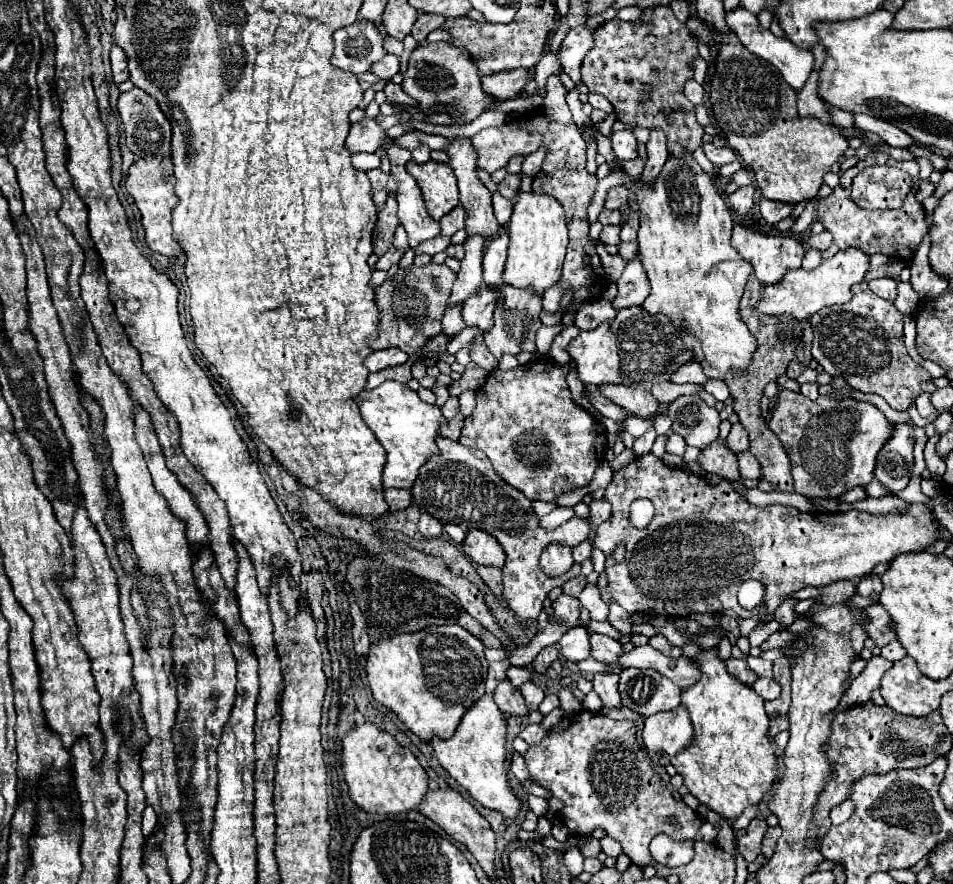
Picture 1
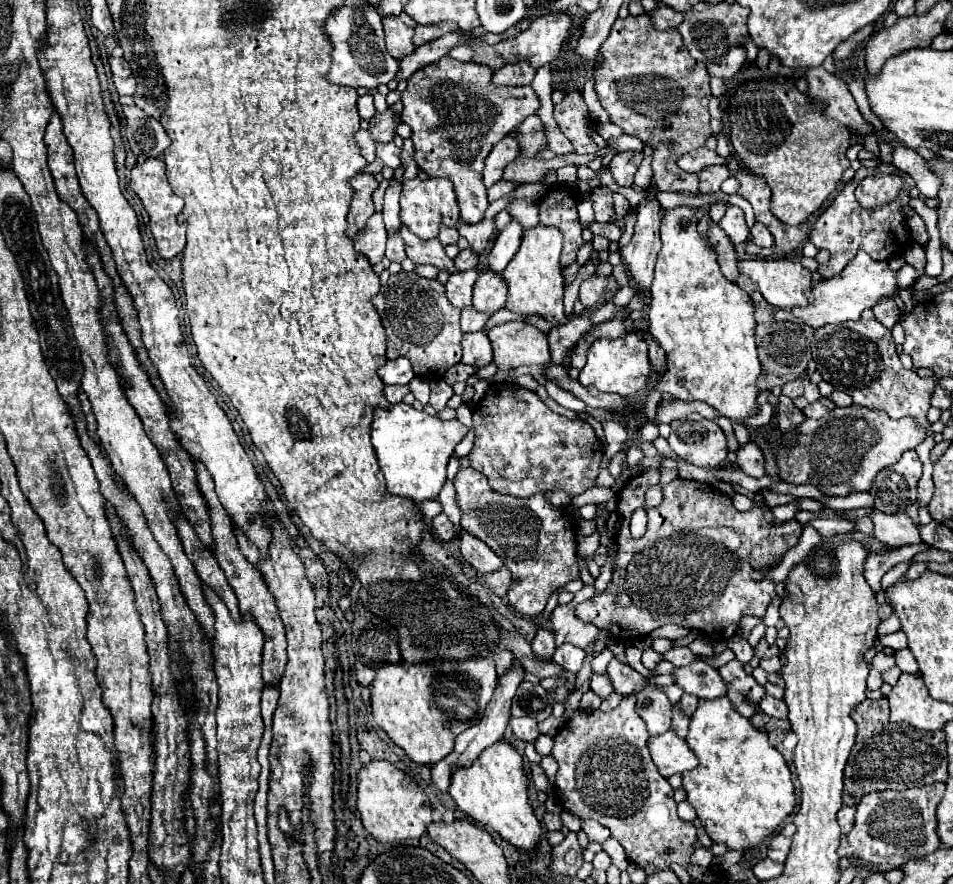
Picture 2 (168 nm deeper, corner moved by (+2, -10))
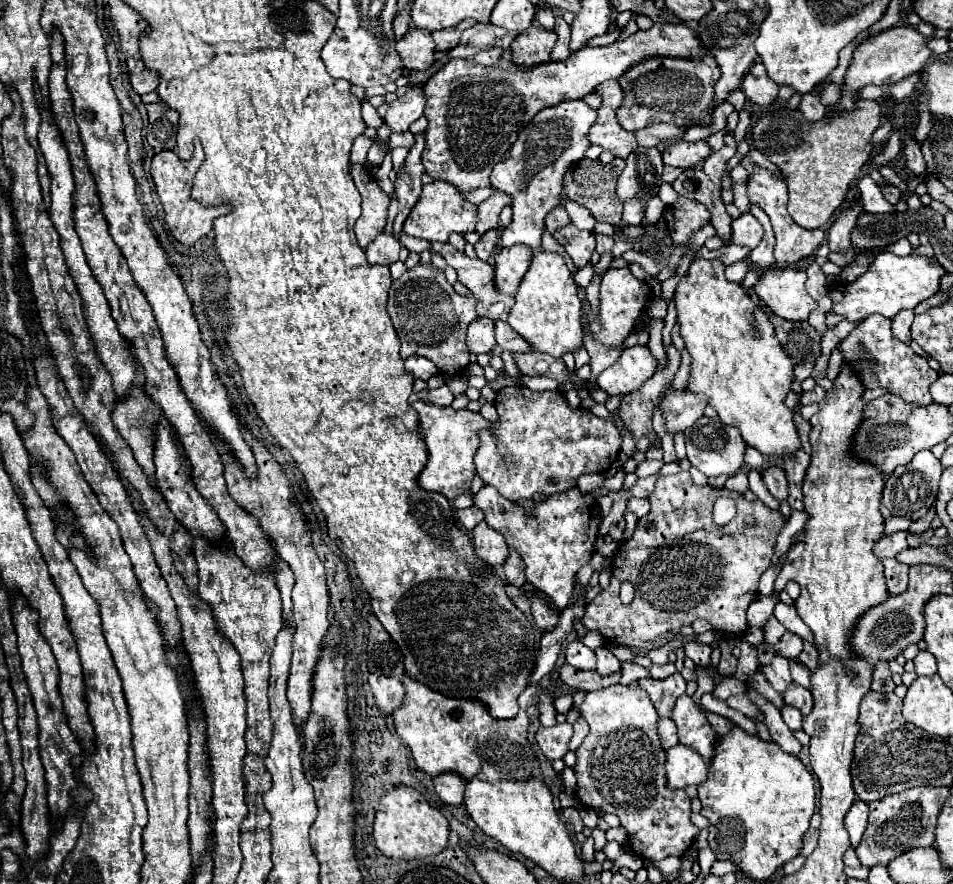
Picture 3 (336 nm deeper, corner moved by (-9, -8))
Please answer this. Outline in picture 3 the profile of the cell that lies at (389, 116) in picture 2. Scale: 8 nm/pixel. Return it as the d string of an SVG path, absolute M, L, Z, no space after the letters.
M408 86L408 92L388 104L388 112L384 116L384 124L392 132L408 132L410 124L416 122L424 114L424 92L422 86Z

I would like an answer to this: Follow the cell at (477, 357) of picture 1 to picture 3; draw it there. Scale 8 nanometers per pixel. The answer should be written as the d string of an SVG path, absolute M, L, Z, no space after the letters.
M476 318L468 326L468 338L466 346L472 354L490 354L492 348L496 346L494 338L494 322L488 318Z

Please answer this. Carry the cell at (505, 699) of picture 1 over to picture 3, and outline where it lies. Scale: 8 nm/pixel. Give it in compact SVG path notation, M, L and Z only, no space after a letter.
M556 724L552 728L540 726L536 730L536 742L546 758L562 758L568 752L568 742L572 738L572 724Z

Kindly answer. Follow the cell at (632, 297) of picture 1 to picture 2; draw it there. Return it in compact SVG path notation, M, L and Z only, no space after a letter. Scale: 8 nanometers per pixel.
M643 200L639 206L637 224L631 242L621 250L623 262L641 290L649 290L653 280L653 266L661 248L659 238L659 214L661 206L657 200Z

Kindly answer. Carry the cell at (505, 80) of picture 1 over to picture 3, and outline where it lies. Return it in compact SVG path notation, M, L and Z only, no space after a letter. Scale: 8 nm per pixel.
M530 26L512 42L512 62L518 68L534 68L550 60L550 52L556 42L556 32L542 26Z

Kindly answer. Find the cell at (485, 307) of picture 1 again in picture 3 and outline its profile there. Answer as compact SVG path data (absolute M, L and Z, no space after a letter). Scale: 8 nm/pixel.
M526 246L502 248L502 252L494 258L494 286L500 294L514 296L520 286L522 276L526 274L532 260L532 250Z

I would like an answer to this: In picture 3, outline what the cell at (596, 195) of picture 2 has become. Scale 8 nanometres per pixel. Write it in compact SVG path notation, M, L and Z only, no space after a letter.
M588 158L572 164L572 168L568 168L564 176L564 188L568 198L584 204L598 222L618 226L622 222L622 202L616 200L616 176L620 176L620 172L624 170L624 164L626 162L622 158L614 158L606 166L602 166L598 160L588 160Z

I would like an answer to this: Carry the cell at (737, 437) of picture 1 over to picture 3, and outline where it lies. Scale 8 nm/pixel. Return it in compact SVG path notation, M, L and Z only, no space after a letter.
M768 466L762 472L762 482L766 484L766 488L770 490L770 494L776 500L786 500L788 498L788 484L786 484L784 470L780 466Z

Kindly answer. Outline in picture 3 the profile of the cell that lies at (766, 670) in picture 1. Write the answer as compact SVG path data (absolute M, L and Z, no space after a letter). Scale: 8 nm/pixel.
M792 682L792 688L788 688L788 692L784 692L782 696L786 704L796 706L802 714L808 714L812 710L812 694L796 682Z

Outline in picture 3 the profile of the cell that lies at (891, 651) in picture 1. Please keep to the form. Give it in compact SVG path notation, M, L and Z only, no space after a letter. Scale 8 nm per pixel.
M920 650L920 654L914 658L916 664L916 674L918 676L932 676L936 674L936 658L928 654L926 650Z

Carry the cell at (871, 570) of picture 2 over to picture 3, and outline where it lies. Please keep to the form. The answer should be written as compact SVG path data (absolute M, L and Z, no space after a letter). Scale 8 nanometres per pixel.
M896 532L892 536L882 536L876 544L874 544L874 556L878 560L886 560L886 558L896 558L900 552L908 550L908 542L906 542L906 532Z

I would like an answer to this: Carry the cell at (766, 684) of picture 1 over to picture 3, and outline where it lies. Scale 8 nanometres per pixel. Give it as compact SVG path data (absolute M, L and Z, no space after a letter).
M784 704L784 708L780 712L782 712L782 718L784 718L784 722L788 724L790 730L800 730L802 728L802 714L796 712L796 708Z

